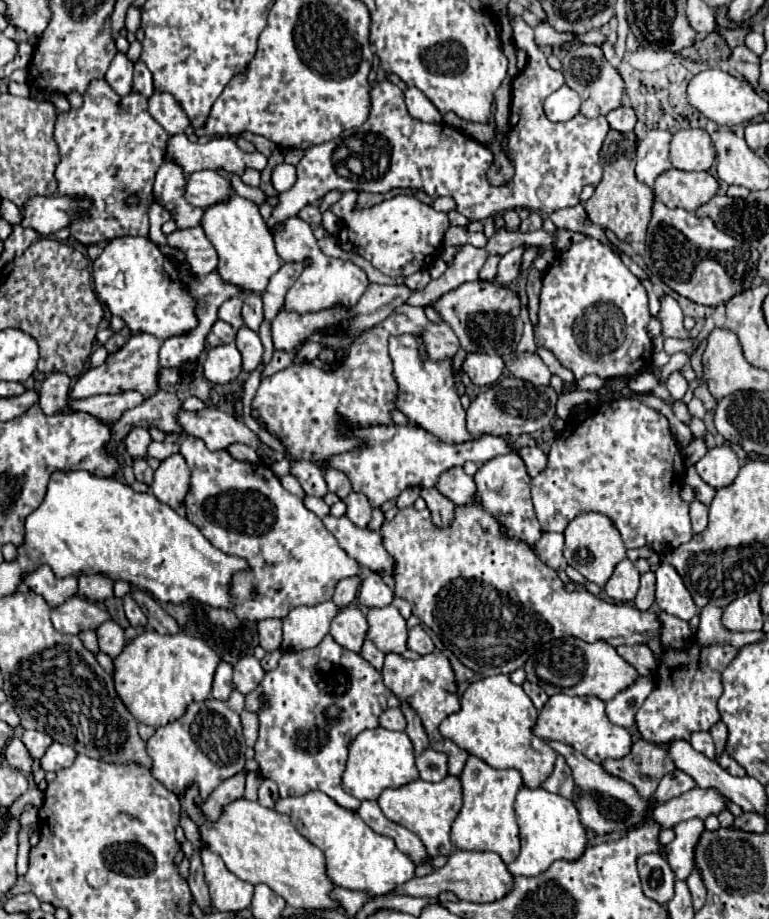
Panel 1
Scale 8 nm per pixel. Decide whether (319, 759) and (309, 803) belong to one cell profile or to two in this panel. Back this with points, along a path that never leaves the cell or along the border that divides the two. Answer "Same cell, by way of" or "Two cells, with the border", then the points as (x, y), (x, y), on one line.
Two cells, with the border (280, 797), (303, 796), (308, 792), (320, 791), (332, 798), (338, 806), (357, 811)

